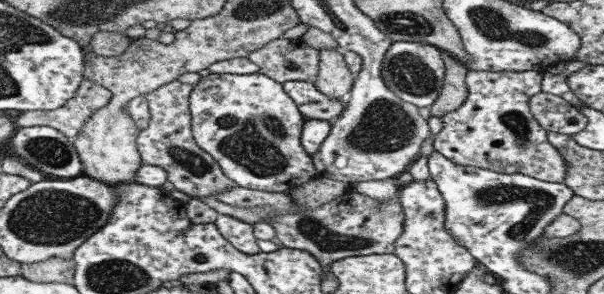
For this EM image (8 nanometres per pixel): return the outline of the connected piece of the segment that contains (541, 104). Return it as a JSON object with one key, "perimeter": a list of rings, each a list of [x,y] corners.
{"perimeter":[[[543,91],[532,96],[529,107],[540,126],[549,133],[575,135],[582,132],[588,122],[578,107]]]}

